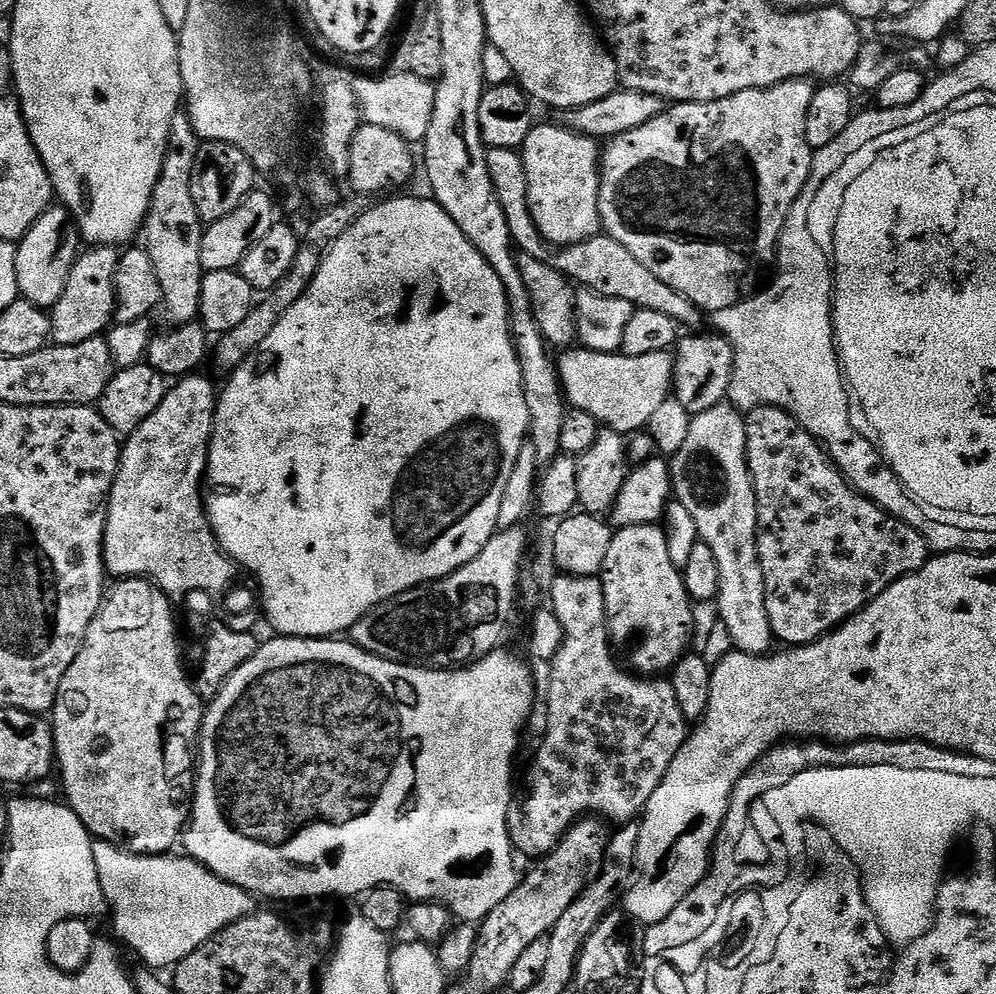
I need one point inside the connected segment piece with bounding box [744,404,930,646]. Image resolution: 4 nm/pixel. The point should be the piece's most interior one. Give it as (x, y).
(825, 551)

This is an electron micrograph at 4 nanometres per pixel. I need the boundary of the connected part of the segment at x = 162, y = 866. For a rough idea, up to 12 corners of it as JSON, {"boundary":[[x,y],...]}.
{"boundary":[[92,845],[116,932],[175,969],[252,915],[187,854]]}

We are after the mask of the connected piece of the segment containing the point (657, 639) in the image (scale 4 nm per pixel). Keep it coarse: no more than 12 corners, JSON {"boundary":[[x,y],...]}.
{"boundary":[[663,527],[615,529],[608,639],[636,674],[689,651],[694,601]]}

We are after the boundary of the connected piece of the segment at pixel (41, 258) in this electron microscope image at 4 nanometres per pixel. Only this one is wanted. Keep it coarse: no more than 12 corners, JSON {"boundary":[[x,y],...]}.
{"boundary":[[50,206],[16,244],[20,296],[51,310],[77,258],[78,229]]}

